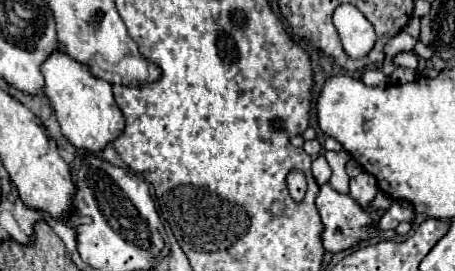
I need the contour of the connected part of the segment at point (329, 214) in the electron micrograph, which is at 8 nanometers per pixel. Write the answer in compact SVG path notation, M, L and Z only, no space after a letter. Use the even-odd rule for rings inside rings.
M329 184L321 186L321 192L317 196L317 210L321 214L321 222L323 222L323 246L327 252L341 252L347 250L359 242L375 242L375 240L383 240L383 238L395 238L393 230L381 232L377 228L373 228L373 218L347 194L339 194L335 192Z

